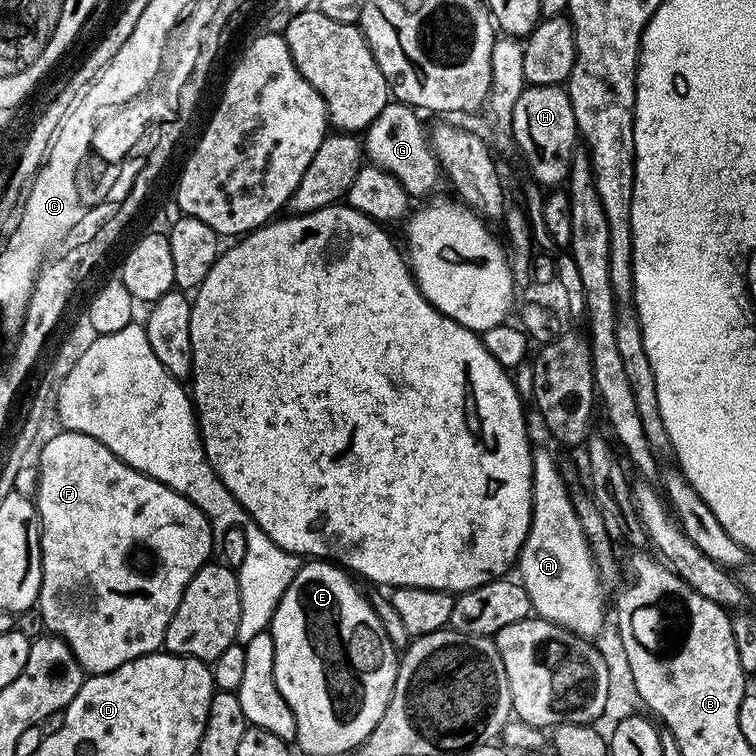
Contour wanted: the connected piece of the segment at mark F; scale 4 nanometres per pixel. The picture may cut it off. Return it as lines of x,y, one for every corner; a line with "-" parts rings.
57,431
57,436
52,436
40,448
40,477
36,480
34,503
36,513
40,515
40,557
42,558
42,586
38,607
44,619
45,629
53,636
59,636
69,646
74,658
84,669
85,673
101,676
107,672
118,670
128,660
139,656
148,656
163,645
166,626
178,610
182,594
194,574
209,563
211,552
214,552
214,529
209,522
186,497
178,494
170,486
150,478
144,472
131,468
122,462
100,440
90,438
90,434

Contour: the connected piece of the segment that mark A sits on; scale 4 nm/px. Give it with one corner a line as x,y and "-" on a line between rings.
548,448
532,449
532,521
526,542
520,551
518,579
523,584
532,603
532,611
541,620
549,620
576,636
596,638
604,628
604,596
600,593
602,577
592,558
592,549
582,530
580,515
576,512
576,500
568,493
564,472

